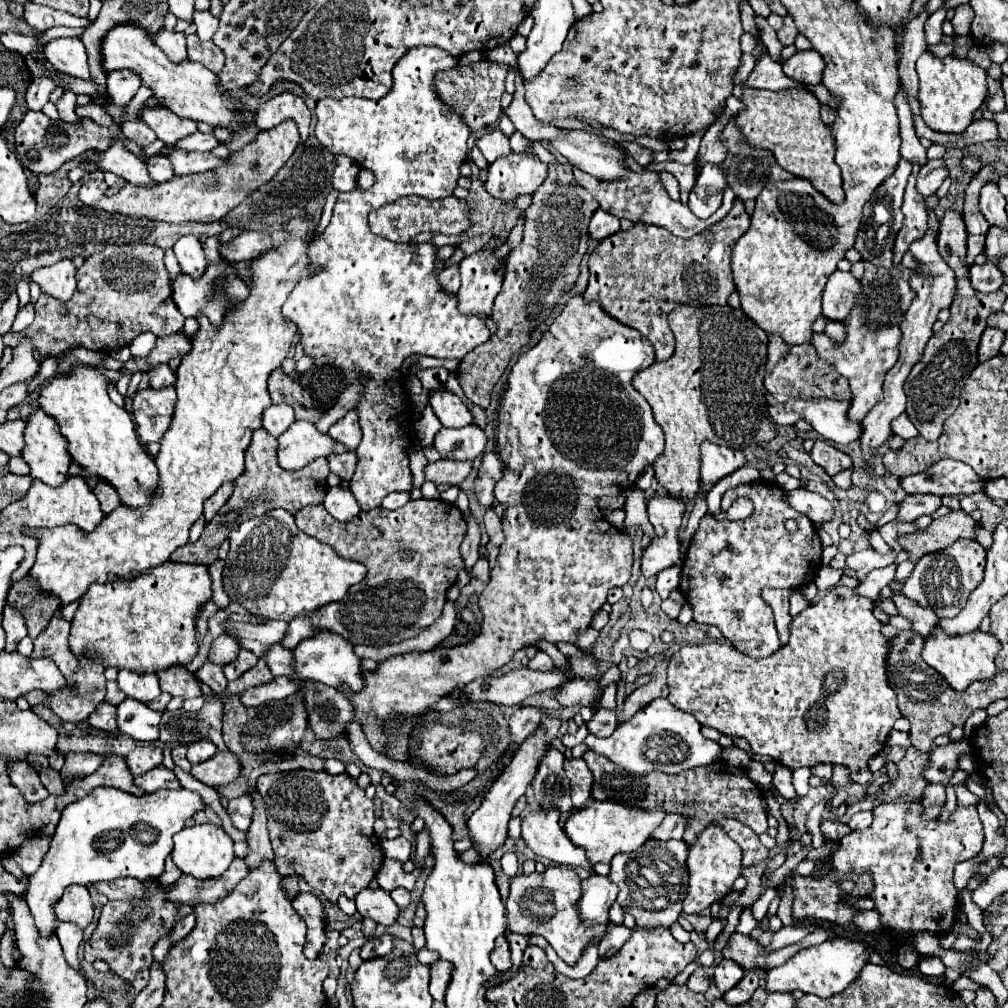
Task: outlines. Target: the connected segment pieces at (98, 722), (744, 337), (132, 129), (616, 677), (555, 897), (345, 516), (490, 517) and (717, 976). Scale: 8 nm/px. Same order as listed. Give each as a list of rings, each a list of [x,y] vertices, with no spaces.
[[[100,703],[98,707],[96,707],[96,711],[88,717],[88,723],[92,725],[92,727],[96,727],[96,729],[102,729],[102,731],[108,731],[108,733],[112,733],[112,731],[116,731],[118,727],[116,727],[116,707],[114,705],[110,705],[110,703]]]
[[[678,305],[672,313],[670,313],[670,327],[676,335],[676,351],[674,355],[668,359],[668,361],[662,361],[662,363],[654,363],[650,365],[648,369],[640,371],[636,377],[634,377],[634,387],[644,395],[644,399],[650,403],[652,407],[652,413],[654,413],[654,419],[656,423],[662,427],[664,435],[666,435],[666,445],[664,445],[664,453],[654,461],[654,477],[658,479],[658,483],[668,491],[670,497],[678,499],[678,501],[690,501],[694,499],[696,491],[698,491],[700,482],[700,456],[699,447],[704,441],[712,441],[716,445],[726,445],[730,449],[744,449],[744,447],[750,447],[752,443],[754,445],[760,445],[764,441],[772,441],[776,437],[776,429],[774,425],[768,421],[768,403],[766,403],[766,391],[764,391],[764,385],[762,385],[762,377],[764,377],[764,365],[766,365],[766,345],[768,345],[768,333],[764,329],[760,329],[754,321],[750,321],[742,309],[732,309],[732,307],[688,307],[688,305]]]
[[[136,119],[136,121],[126,121],[124,125],[122,125],[122,133],[128,137],[128,139],[132,139],[134,143],[138,143],[138,145],[142,145],[142,147],[146,147],[146,145],[150,145],[152,141],[157,139],[154,131],[142,121],[142,119]]]
[[[612,665],[612,667],[602,675],[600,685],[606,687],[606,685],[610,685],[610,683],[620,683],[620,679],[622,679],[622,671],[620,671],[620,667],[618,667],[618,665]]]
[[[548,867],[542,875],[518,875],[512,879],[510,895],[506,899],[506,931],[520,935],[542,935],[556,955],[568,965],[576,965],[586,945],[601,941],[607,924],[586,926],[580,921],[576,903],[580,899],[580,877],[572,869]]]
[[[341,486],[327,488],[323,505],[335,519],[342,522],[352,520],[361,511],[350,489]]]
[[[490,507],[484,515],[484,527],[486,527],[486,533],[490,537],[490,543],[494,547],[500,547],[500,543],[504,541],[504,533],[502,533],[502,523],[500,523],[500,517],[494,513],[494,509]]]
[[[722,959],[716,967],[714,967],[714,985],[726,993],[730,991],[742,977],[746,975],[746,971],[742,971],[742,967],[734,961],[728,961],[728,959]]]

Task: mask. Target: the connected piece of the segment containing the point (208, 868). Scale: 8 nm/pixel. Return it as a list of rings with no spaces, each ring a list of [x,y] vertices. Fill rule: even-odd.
[[[194,825],[190,829],[182,829],[178,835],[174,835],[174,851],[172,851],[172,861],[174,865],[186,873],[192,875],[198,881],[214,879],[222,875],[230,863],[234,861],[234,841],[216,825]]]

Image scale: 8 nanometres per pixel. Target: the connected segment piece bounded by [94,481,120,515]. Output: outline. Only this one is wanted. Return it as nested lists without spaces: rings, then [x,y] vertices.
[[[98,481],[94,493],[96,493],[98,501],[100,501],[100,507],[102,507],[102,513],[104,513],[104,515],[110,515],[110,513],[118,507],[118,503],[120,503],[116,491],[114,491],[112,487],[108,487],[108,483],[100,483],[100,481]]]

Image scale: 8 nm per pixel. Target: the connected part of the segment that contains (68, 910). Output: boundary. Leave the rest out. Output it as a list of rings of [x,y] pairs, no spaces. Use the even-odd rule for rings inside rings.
[[[84,885],[66,887],[62,899],[58,901],[58,905],[54,905],[54,911],[60,921],[72,921],[80,925],[82,929],[88,927],[88,923],[94,917],[92,899],[90,899],[88,889]]]

